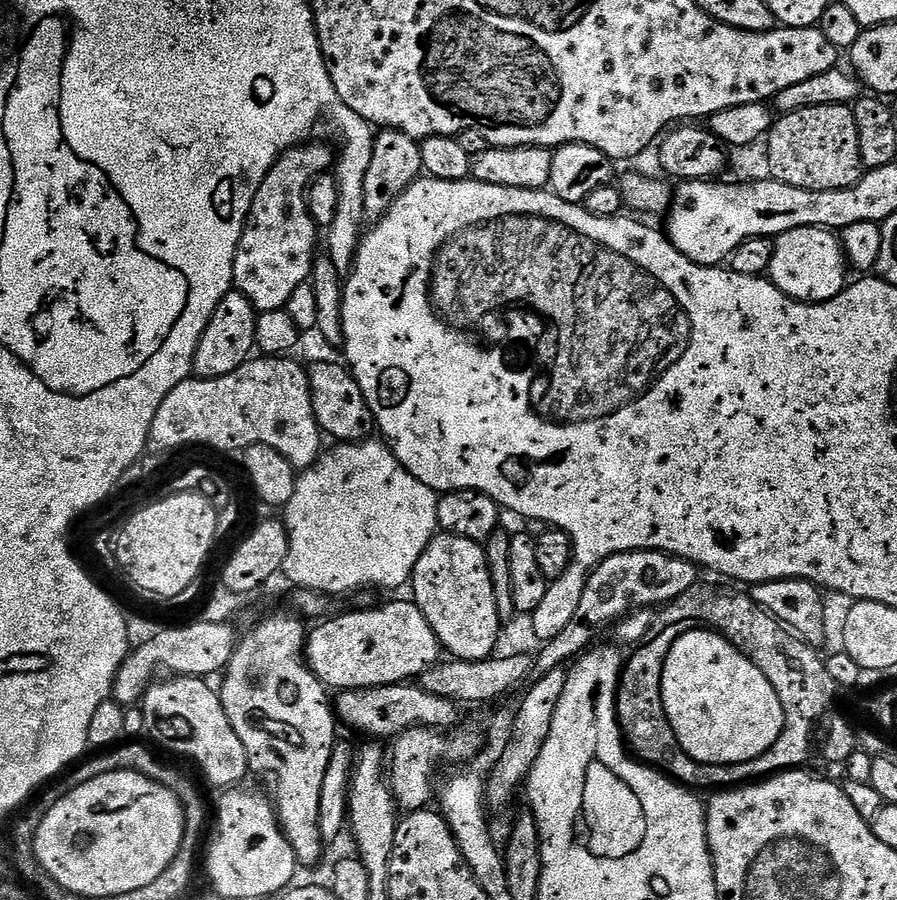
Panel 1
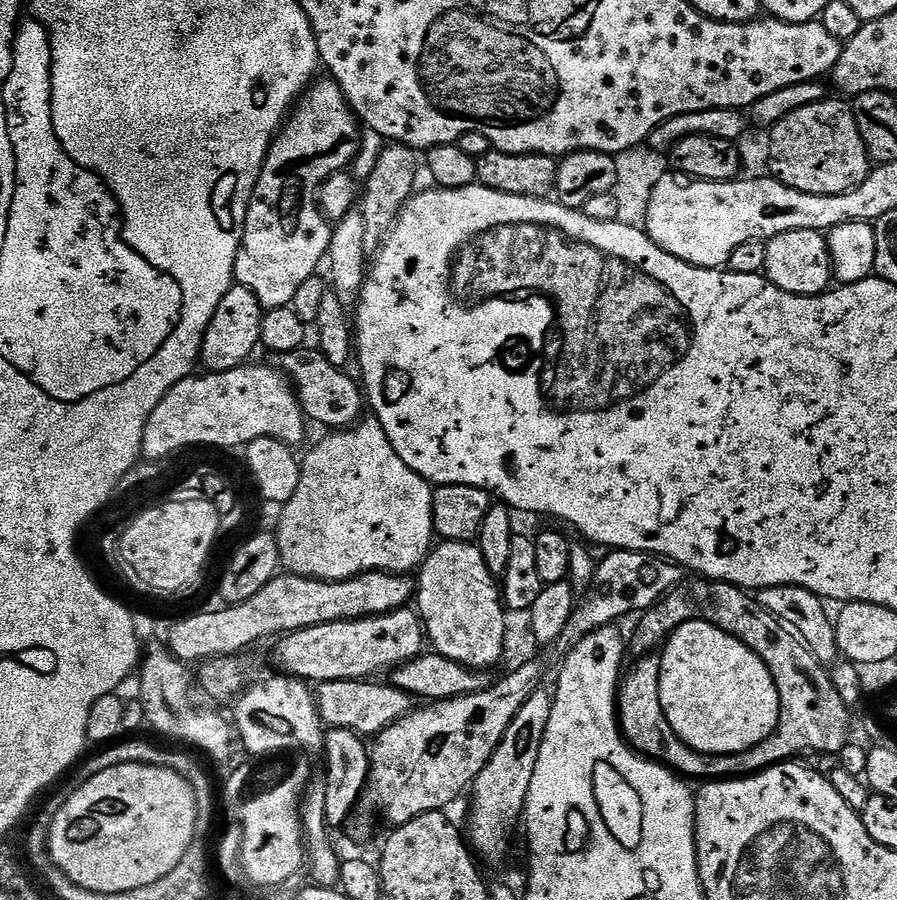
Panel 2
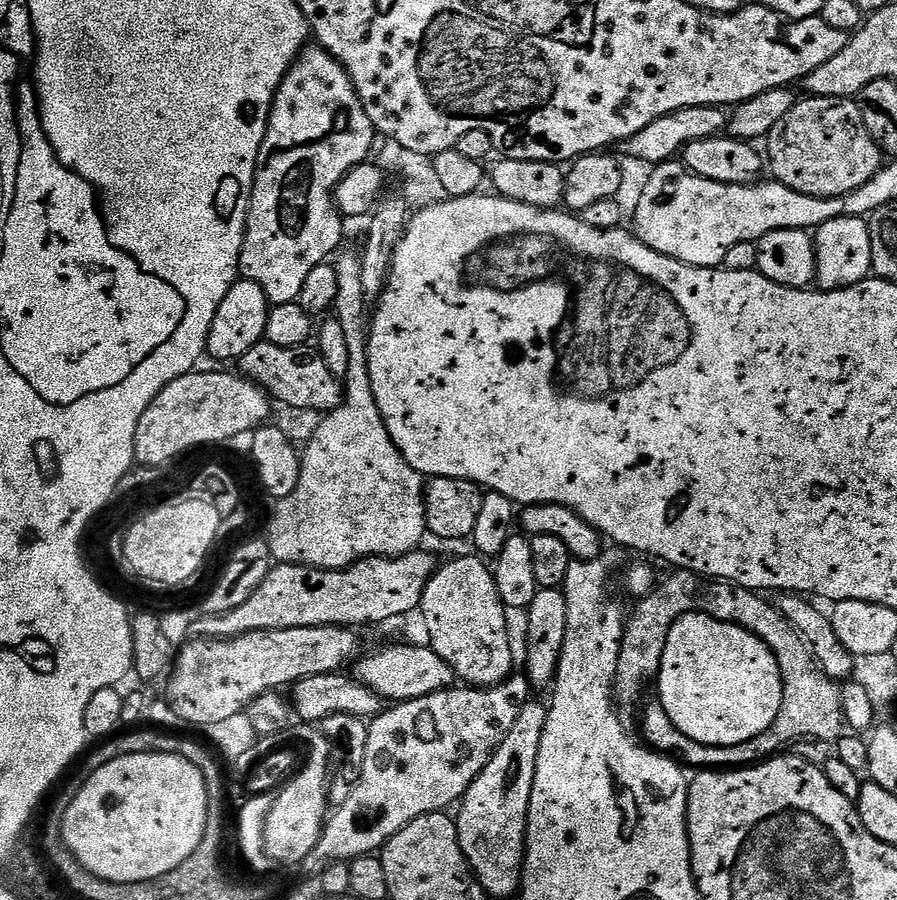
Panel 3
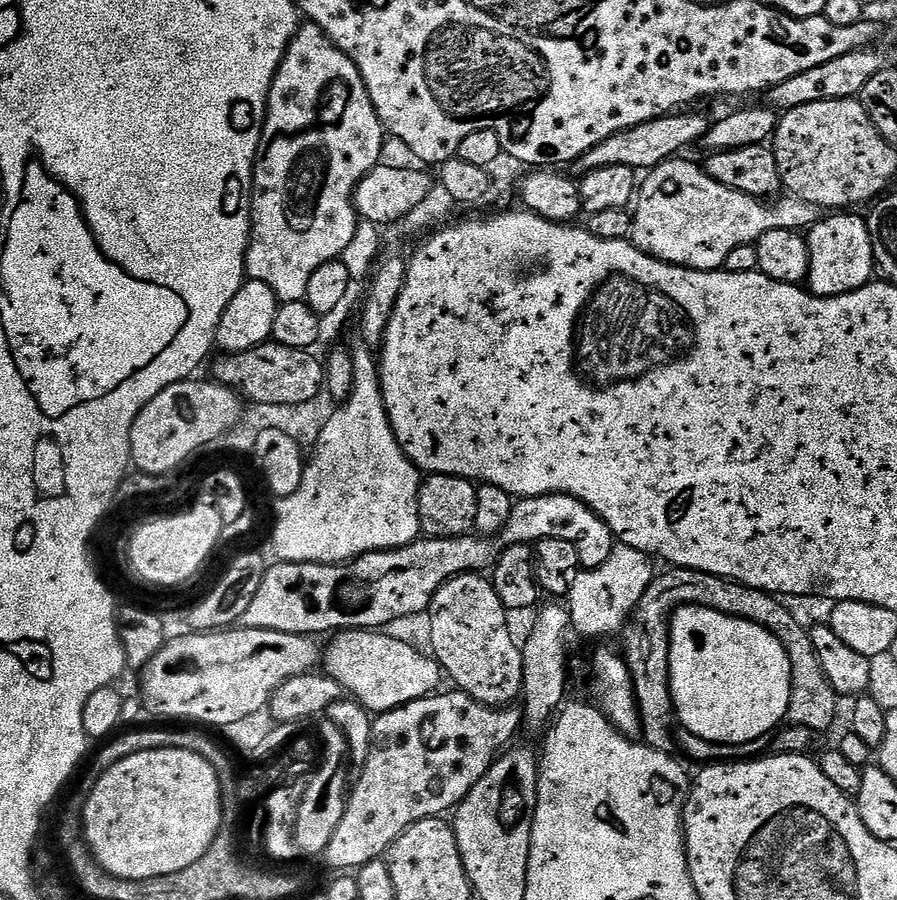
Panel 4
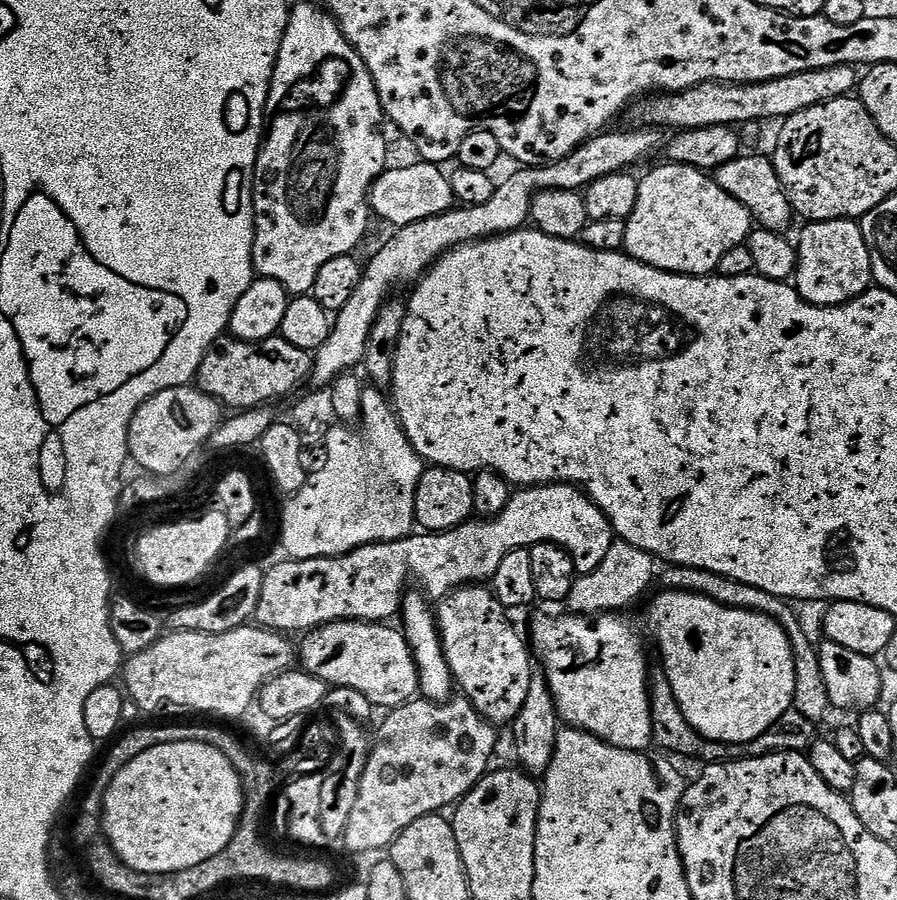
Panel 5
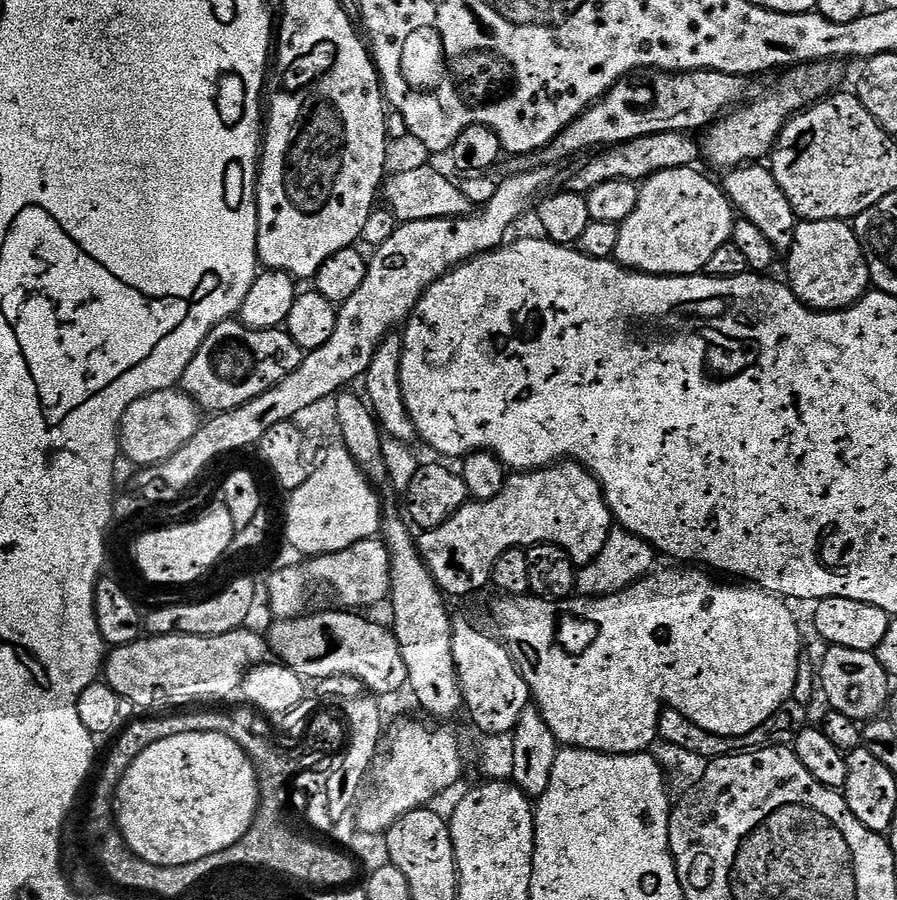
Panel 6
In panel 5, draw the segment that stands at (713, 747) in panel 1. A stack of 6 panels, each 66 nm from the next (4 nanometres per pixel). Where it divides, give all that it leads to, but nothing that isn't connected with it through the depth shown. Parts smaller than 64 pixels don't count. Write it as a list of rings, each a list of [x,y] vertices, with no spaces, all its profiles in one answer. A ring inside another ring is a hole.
[[[660,590],[660,593],[652,600],[652,605],[648,608],[648,624],[652,627],[652,632],[656,635],[656,644],[660,647],[660,656],[664,659],[662,672],[668,678],[670,686],[673,688],[676,704],[685,715],[686,722],[693,727],[698,734],[708,740],[715,740],[718,743],[742,745],[757,739],[760,735],[766,734],[782,714],[793,711],[794,705],[794,654],[791,650],[791,642],[784,632],[784,628],[779,621],[764,615],[758,611],[746,608],[732,608],[730,605],[722,605],[696,591]]]

